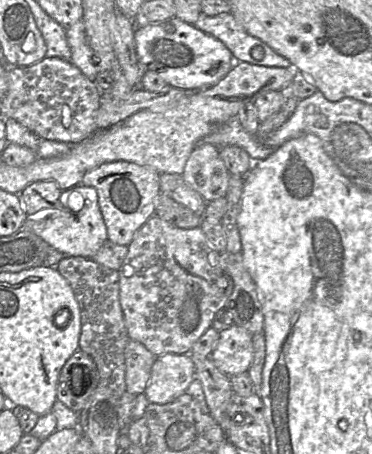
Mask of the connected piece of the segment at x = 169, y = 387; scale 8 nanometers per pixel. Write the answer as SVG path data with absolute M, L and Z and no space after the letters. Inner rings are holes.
M163 354L156 358L145 390L150 404L167 404L182 394L195 379L195 363L190 354Z

